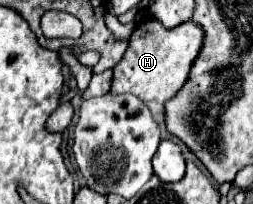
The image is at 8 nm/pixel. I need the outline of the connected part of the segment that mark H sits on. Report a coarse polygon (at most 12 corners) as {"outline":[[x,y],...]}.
{"outline":[[193,21],[135,27],[111,93],[163,115],[187,81],[203,31]]}

